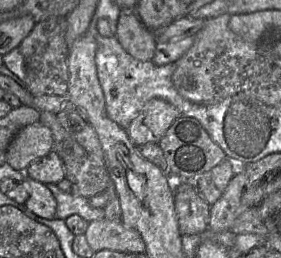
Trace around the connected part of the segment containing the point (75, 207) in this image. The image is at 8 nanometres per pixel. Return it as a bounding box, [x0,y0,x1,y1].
[46,184,104,222]

